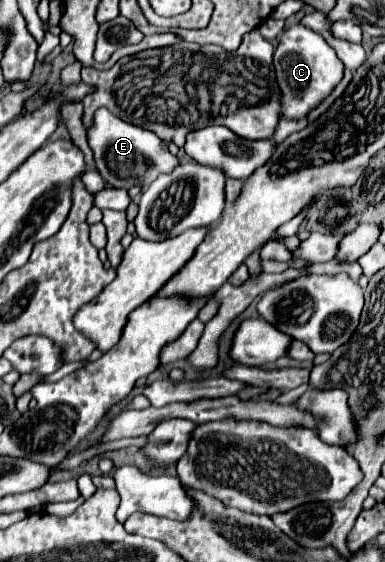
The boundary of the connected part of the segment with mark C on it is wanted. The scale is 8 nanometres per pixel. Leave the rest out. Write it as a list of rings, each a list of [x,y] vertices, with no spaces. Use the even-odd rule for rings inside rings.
[[[292,25],[284,29],[274,53],[274,69],[276,69],[276,81],[282,93],[280,117],[284,119],[306,117],[334,91],[334,87],[344,77],[344,63],[340,63],[336,51],[328,45],[328,41],[320,33],[304,25]]]

